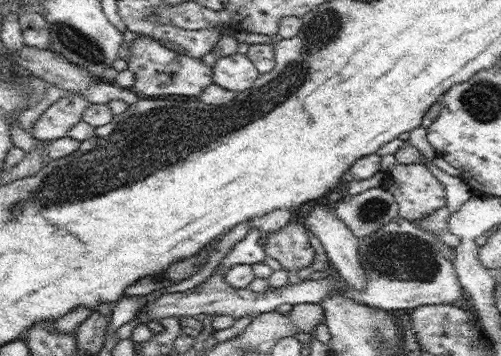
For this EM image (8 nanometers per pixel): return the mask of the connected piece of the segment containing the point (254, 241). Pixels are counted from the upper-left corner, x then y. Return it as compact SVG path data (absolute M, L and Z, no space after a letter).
M250 228L245 238L231 248L231 251L223 257L223 261L217 265L217 269L213 272L225 276L231 266L264 262L266 252L260 244L261 236L262 233L257 228Z

